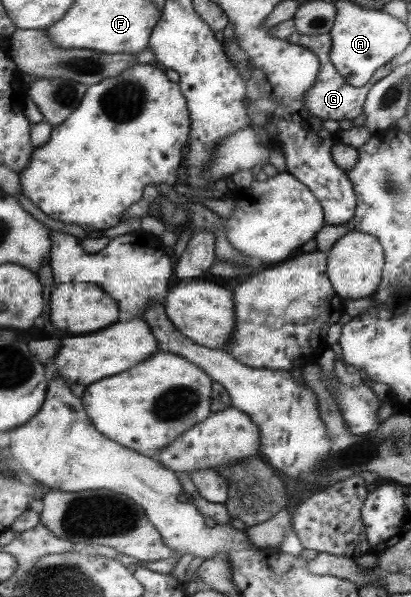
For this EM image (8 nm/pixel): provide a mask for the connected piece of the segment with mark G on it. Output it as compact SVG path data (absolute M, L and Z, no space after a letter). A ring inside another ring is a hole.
M290 18L290 20L284 20L284 22L280 24L276 24L276 26L268 29L268 32L274 38L290 41L292 44L302 45L305 49L310 49L311 52L316 53L320 58L321 71L317 77L317 83L314 84L313 88L310 88L310 91L305 97L304 104L308 112L312 112L316 117L320 117L322 120L334 120L339 122L342 120L352 121L353 119L357 119L357 117L361 116L364 112L364 106L368 99L369 91L380 80L384 79L388 74L391 74L393 68L395 68L394 64L390 62L390 64L380 68L377 73L374 74L369 84L362 87L354 87L337 72L336 66L330 61L329 55L333 48L333 39L330 33L320 34L318 36L308 36L304 33L300 33L296 27L296 21L292 18Z

